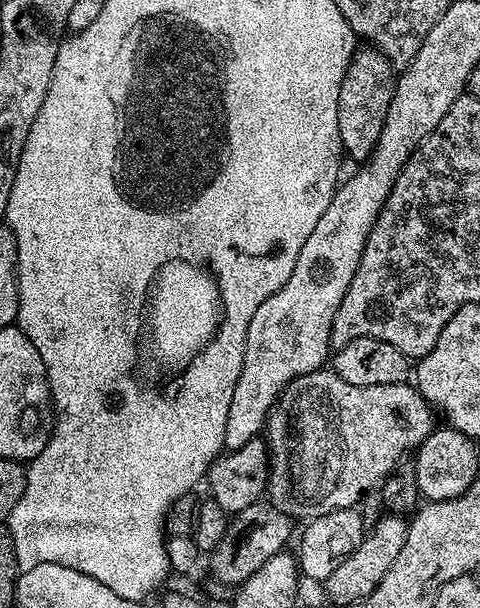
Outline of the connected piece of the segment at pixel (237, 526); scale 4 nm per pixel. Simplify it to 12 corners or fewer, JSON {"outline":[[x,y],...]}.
{"outline":[[262,499],[232,514],[213,573],[239,587],[282,552],[294,518]]}

